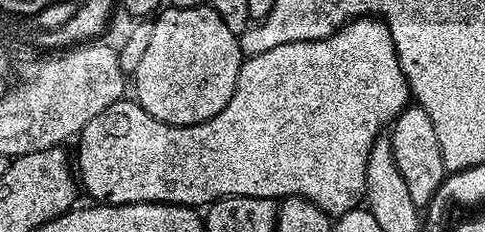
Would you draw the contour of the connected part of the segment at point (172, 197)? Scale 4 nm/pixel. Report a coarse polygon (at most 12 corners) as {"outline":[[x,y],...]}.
{"outline":[[363,16],[246,58],[191,126],[137,100],[77,135],[107,206],[295,194],[359,209],[411,105]]}

